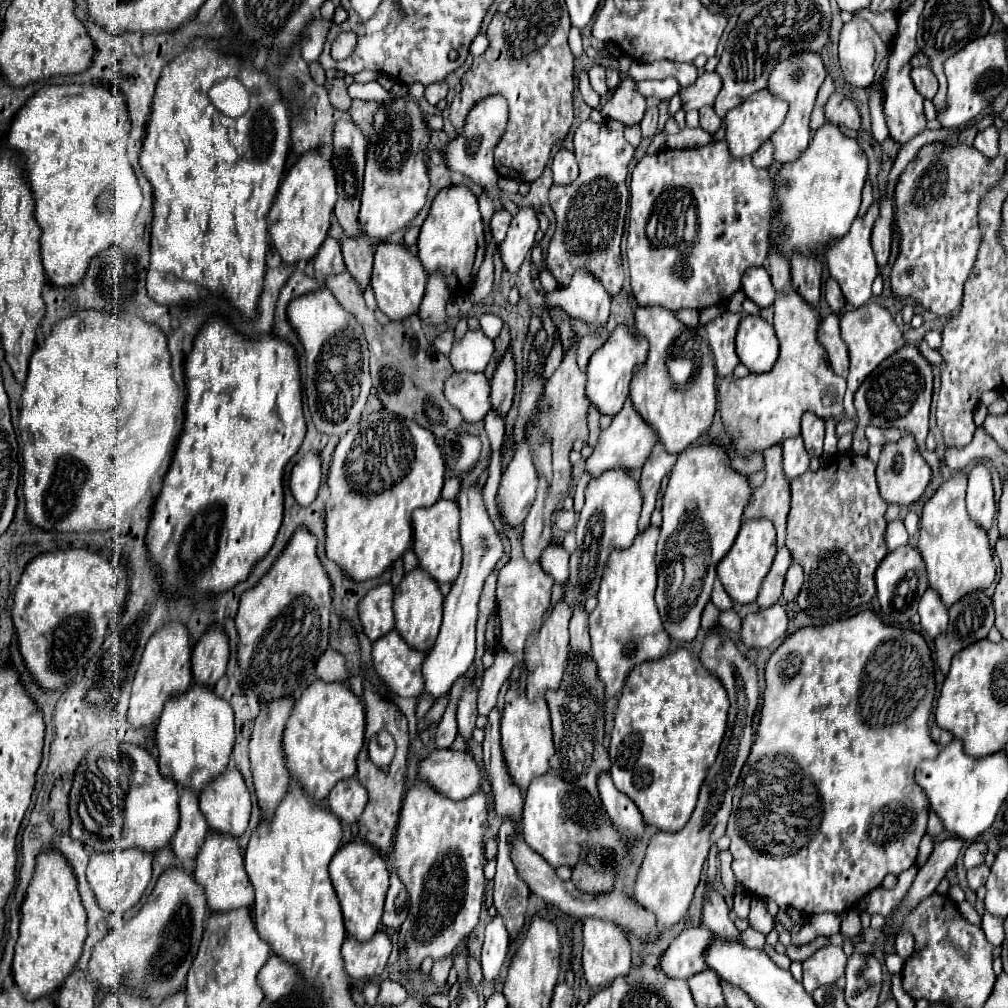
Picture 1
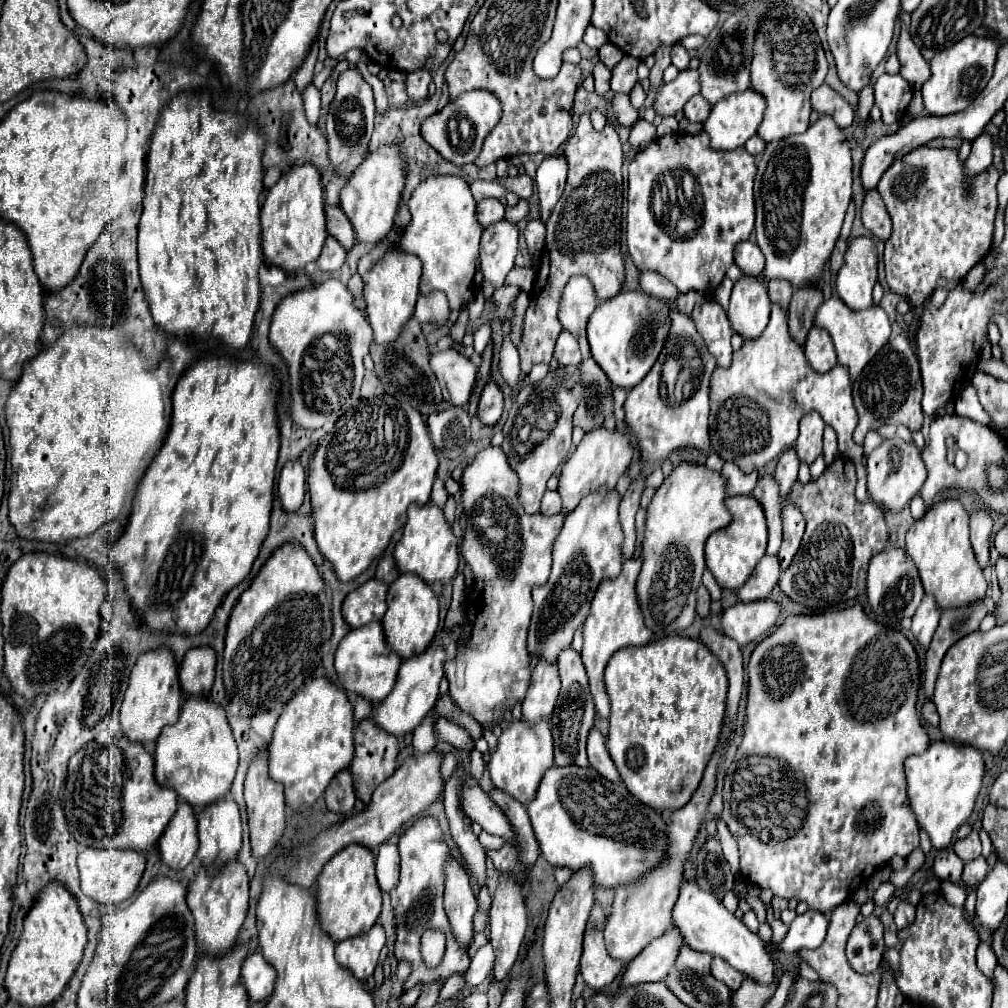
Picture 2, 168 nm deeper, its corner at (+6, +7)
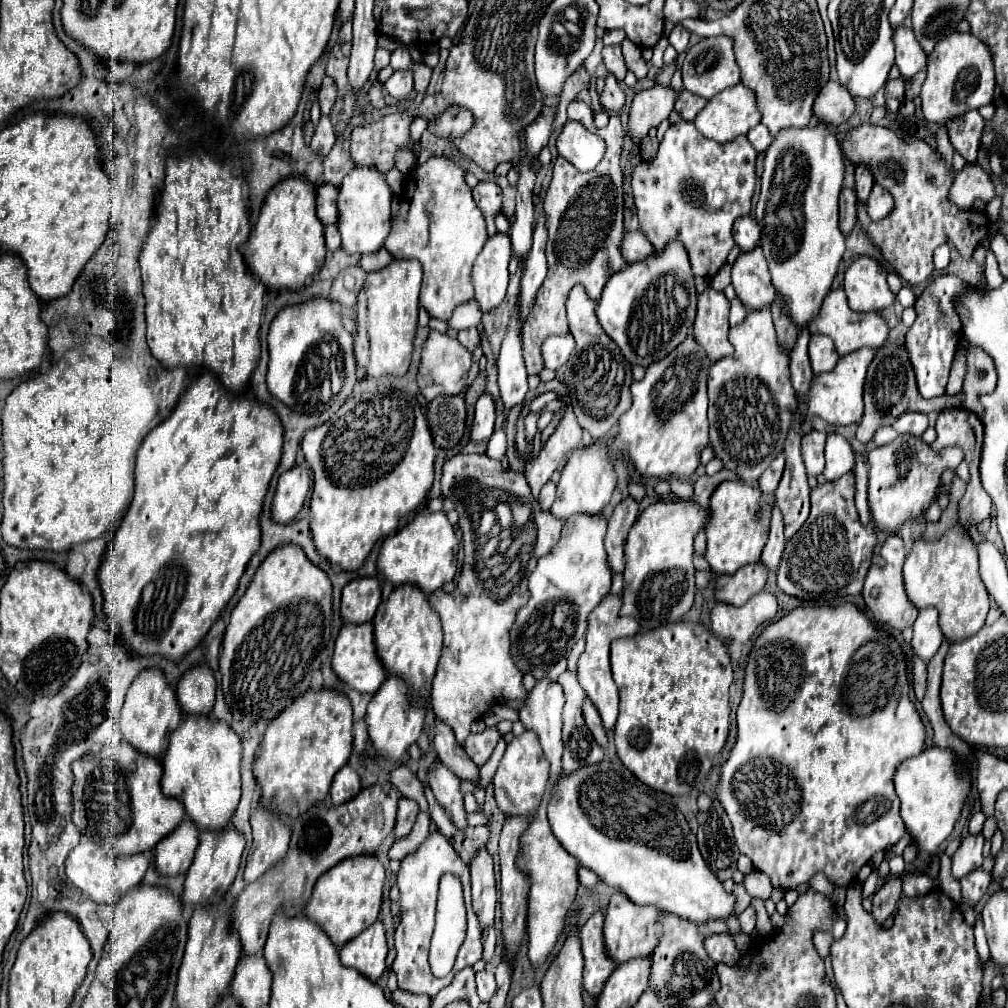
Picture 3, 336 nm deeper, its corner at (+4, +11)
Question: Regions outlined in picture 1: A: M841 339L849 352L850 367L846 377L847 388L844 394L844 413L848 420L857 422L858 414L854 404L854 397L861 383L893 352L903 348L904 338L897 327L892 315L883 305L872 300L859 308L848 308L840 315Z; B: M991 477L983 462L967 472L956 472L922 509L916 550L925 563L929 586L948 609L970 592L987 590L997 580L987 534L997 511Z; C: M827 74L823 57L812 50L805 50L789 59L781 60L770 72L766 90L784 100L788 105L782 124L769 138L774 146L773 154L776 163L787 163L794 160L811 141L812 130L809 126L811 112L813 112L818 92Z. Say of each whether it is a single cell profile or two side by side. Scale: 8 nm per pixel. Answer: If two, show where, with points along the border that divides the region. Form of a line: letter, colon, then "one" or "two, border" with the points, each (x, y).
A: one
B: two, border (967, 472), (965, 509), (970, 517), (986, 533)
C: one

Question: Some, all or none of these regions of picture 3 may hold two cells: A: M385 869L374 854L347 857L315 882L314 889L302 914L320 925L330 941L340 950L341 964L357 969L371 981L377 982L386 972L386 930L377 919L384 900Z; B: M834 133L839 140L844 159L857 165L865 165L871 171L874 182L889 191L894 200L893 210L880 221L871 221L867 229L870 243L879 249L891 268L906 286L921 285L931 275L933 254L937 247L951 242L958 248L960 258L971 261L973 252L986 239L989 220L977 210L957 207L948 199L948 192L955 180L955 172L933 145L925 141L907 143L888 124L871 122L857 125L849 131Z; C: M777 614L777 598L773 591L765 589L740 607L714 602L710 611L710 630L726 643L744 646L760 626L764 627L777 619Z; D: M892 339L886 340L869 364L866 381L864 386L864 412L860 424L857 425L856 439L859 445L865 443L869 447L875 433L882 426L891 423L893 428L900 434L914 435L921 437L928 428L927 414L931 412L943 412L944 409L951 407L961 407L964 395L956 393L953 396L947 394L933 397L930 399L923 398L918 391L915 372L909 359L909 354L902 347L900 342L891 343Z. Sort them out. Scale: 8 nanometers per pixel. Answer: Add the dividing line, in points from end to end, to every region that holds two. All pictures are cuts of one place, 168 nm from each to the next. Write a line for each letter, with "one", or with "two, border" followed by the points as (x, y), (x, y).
A: two, border (377, 920), (357, 934), (338, 948)
B: one
C: one
D: two, border (926, 414), (918, 411), (903, 412), (890, 422)

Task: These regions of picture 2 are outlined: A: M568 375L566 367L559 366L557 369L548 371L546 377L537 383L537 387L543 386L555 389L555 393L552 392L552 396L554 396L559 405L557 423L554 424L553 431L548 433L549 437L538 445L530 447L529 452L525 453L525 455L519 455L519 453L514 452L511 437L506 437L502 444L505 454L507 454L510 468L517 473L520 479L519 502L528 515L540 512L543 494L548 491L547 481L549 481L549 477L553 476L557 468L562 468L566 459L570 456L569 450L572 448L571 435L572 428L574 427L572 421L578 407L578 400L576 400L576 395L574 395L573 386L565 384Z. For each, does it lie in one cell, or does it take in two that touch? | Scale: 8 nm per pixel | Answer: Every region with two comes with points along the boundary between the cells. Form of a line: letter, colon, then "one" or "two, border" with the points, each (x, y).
A: one

